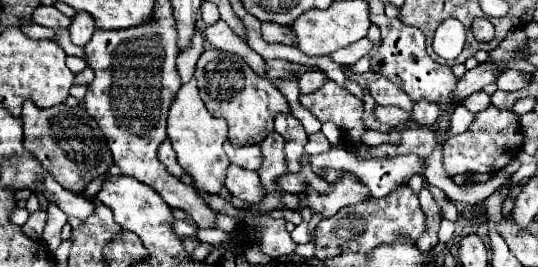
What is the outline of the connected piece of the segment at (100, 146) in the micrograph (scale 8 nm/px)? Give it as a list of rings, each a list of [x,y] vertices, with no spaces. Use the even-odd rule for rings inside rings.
[[[27,99],[23,103],[21,119],[23,119],[23,147],[65,189],[81,193],[89,181],[105,175],[113,165],[107,141],[103,139],[103,133],[99,131],[97,123],[87,115],[83,105],[67,107],[65,103],[61,103],[51,109],[39,109],[31,99]]]

